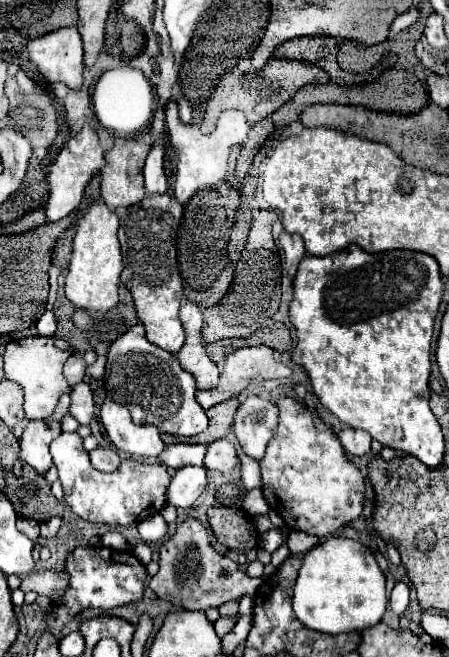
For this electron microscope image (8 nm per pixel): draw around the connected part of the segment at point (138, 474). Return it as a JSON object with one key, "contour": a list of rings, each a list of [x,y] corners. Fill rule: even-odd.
{"contour":[[[63,432],[59,438],[55,438],[51,442],[51,456],[63,484],[65,502],[83,520],[111,526],[129,526],[161,512],[161,508],[165,506],[165,490],[171,478],[163,464],[123,460],[117,472],[103,474],[91,466],[89,454],[83,448],[83,440],[77,432]]]}

